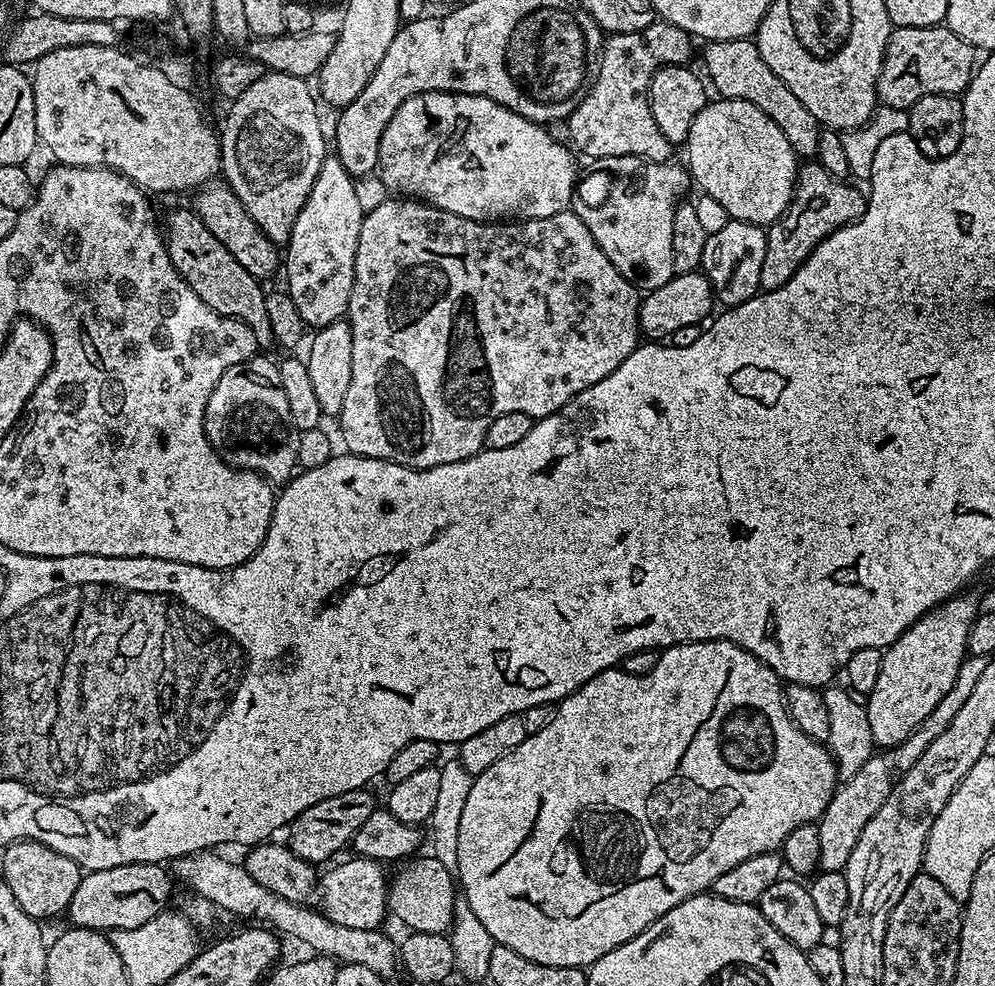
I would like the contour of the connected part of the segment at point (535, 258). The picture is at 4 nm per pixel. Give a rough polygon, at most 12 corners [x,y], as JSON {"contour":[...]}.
{"contour":[[565,210],[365,211],[353,456],[462,462],[641,343]]}

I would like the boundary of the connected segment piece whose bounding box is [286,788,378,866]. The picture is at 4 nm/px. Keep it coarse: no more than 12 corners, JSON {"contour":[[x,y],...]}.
{"contour":[[364,788],[322,798],[292,820],[291,852],[327,865],[378,800]]}

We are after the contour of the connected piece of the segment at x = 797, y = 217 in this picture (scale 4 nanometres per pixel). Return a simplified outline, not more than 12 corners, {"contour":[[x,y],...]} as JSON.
{"contour":[[799,169],[767,229],[761,289],[781,288],[831,232],[868,209],[855,183]]}

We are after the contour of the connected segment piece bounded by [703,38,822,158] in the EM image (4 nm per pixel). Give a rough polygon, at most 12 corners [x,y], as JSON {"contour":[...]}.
{"contour":[[755,39],[703,47],[715,95],[745,100],[797,157],[817,155],[822,125],[762,62]]}

